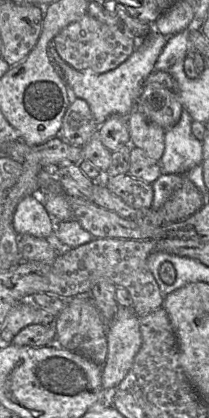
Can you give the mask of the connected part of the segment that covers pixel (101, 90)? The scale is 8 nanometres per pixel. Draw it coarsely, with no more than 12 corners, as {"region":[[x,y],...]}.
{"region":[[152,30],[104,73],[76,70],[53,49],[56,71],[101,125],[128,117],[168,38]]}

